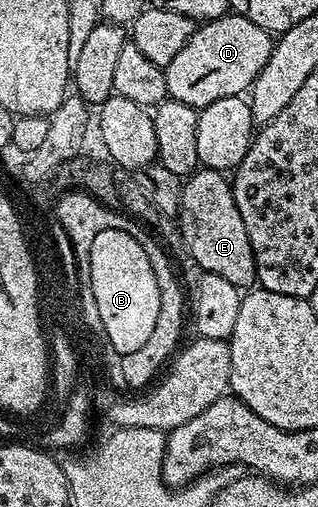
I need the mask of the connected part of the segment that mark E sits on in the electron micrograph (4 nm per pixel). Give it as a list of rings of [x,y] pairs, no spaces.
[[[200,167],[183,182],[178,224],[194,259],[198,259],[205,273],[222,275],[226,283],[234,283],[241,291],[257,284],[250,235],[246,235],[242,215],[238,215],[238,207],[232,198],[232,186],[225,174]]]

